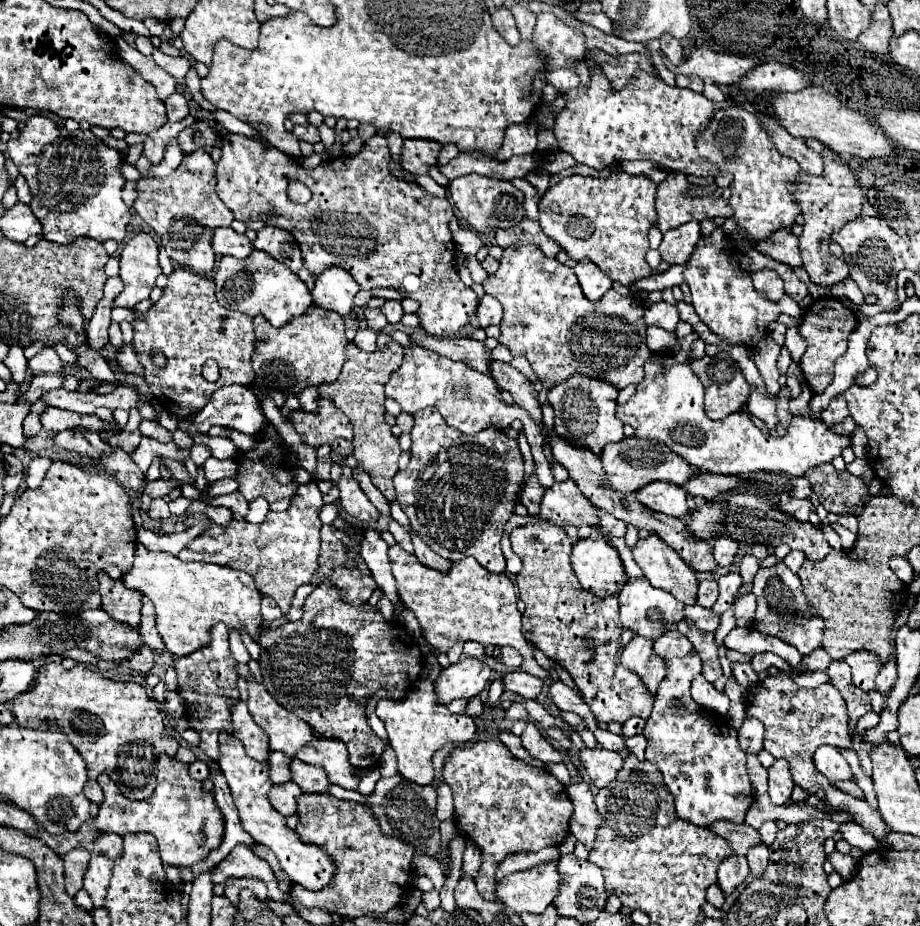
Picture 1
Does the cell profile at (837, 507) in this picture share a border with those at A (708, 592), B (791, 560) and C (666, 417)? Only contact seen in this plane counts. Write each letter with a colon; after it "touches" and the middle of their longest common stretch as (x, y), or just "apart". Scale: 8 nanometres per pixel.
A: apart
B: apart
C: touches (816, 466)

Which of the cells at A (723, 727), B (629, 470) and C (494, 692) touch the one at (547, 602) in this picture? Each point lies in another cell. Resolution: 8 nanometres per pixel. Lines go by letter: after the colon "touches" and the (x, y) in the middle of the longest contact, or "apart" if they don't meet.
A: touches (651, 708)
B: apart
C: apart

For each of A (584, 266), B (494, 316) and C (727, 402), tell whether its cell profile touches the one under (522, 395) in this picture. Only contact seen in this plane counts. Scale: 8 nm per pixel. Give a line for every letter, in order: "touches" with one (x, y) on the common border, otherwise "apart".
A: apart
B: apart
C: apart

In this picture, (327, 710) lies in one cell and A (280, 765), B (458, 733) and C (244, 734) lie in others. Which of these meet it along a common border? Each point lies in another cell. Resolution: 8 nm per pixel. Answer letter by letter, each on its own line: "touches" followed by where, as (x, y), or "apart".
A: apart
B: touches (406, 693)
C: apart

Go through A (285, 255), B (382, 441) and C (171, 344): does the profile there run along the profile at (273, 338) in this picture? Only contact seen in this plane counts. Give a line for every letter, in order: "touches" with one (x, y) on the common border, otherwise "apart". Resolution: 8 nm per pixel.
A: apart
B: touches (341, 368)
C: touches (253, 351)

